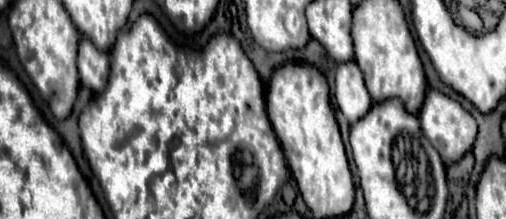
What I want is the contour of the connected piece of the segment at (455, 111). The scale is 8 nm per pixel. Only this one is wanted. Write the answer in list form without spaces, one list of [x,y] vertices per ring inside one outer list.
[[[429,88],[425,102],[419,110],[419,120],[421,120],[421,130],[423,134],[429,138],[429,142],[433,144],[433,148],[437,148],[437,152],[441,154],[441,158],[445,160],[445,164],[457,162],[463,158],[465,152],[471,150],[475,136],[477,136],[477,122],[475,118],[453,98],[449,98],[447,94]]]

